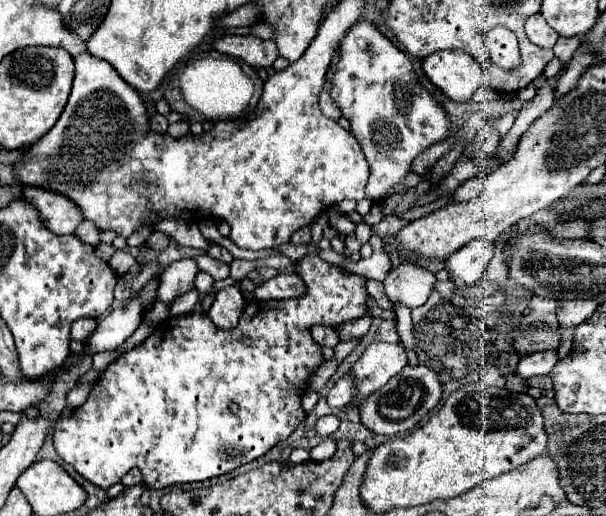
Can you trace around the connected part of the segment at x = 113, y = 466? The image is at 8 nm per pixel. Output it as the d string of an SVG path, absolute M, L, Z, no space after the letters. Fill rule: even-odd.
M305 255L297 267L297 273L299 277L305 281L307 285L307 293L305 297L299 297L299 299L287 299L287 301L251 301L245 305L245 311L239 319L239 325L237 329L233 331L225 331L225 329L219 329L213 325L213 321L203 315L203 313L191 313L191 315L181 315L181 317L169 317L165 319L163 323L159 323L155 327L155 331L147 337L147 341L143 341L141 345L137 345L135 349L123 353L119 359L115 359L97 379L97 383L93 385L93 391L89 393L87 401L79 407L79 409L73 409L69 415L65 417L59 417L55 427L53 427L53 445L55 445L55 451L59 453L59 457L73 465L75 471L79 475L83 475L87 481L91 481L93 485L101 487L101 489L109 489L113 487L115 483L121 483L123 475L137 467L141 469L143 473L143 481L151 487L151 489L163 489L163 487L169 487L169 485L175 485L175 483L193 483L193 481L205 481L205 479L211 479L211 477L217 477L217 475L223 475L223 473L229 473L233 469L237 469L239 465L245 465L261 455L265 455L273 445L277 445L279 441L287 439L293 429L305 419L305 411L301 407L301 397L305 393L305 387L307 387L307 379L311 375L313 369L317 369L325 359L321 355L321 347L315 345L315 341L311 341L311 335L309 335L309 329L311 325L329 325L329 327L337 327L341 323L347 323L351 319L359 319L363 317L365 313L365 299L367 299L367 291L365 291L365 279L359 277L359 275L343 275L335 265L329 265L325 263L323 259L319 257L311 257L311 255ZM235 401L239 405L239 411L237 415L233 415L229 411L229 403Z

